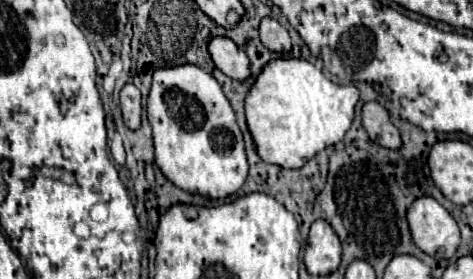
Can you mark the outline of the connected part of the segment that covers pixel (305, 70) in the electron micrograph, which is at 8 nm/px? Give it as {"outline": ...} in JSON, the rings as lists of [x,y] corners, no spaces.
{"outline":[[[276,59],[264,67],[246,97],[246,121],[258,155],[272,165],[300,169],[318,151],[336,145],[352,125],[358,89],[328,81],[304,59]]]}

